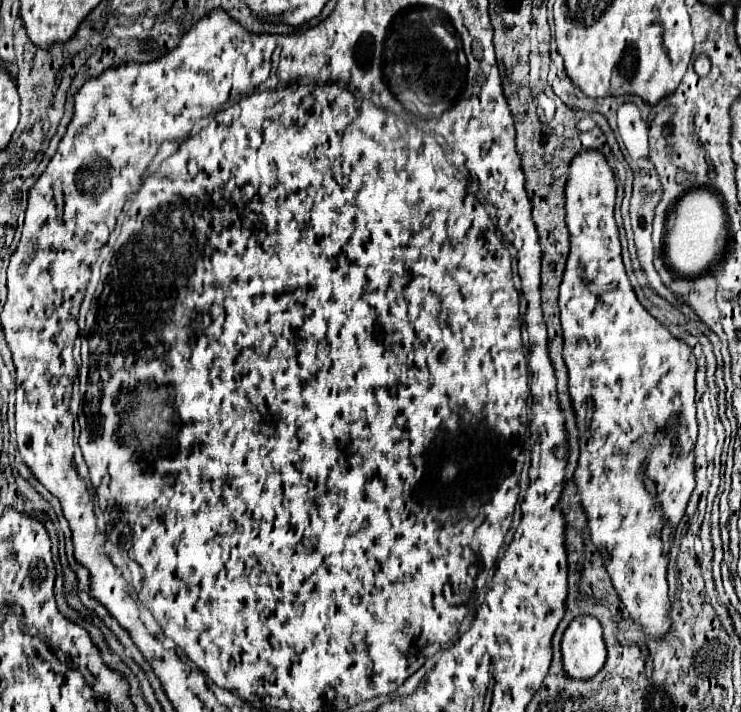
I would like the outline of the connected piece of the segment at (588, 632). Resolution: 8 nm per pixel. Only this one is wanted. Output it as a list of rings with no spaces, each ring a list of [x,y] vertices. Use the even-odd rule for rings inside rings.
[[[576,617],[562,635],[562,665],[572,679],[594,677],[606,661],[602,627],[594,617]]]

